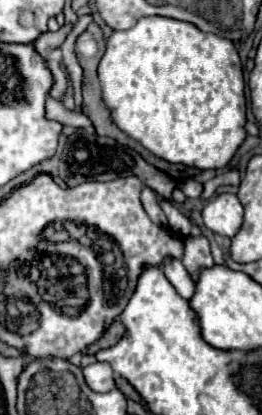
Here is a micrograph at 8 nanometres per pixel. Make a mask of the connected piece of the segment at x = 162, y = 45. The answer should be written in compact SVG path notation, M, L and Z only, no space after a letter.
M143 16L129 30L115 30L99 62L103 102L113 122L155 156L199 170L225 168L245 140L245 81L237 48L231 40L201 32L195 24Z

